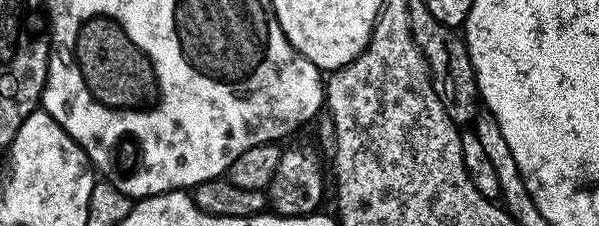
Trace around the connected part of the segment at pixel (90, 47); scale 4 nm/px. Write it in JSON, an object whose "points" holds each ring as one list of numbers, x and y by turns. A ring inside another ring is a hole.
{"points":[[80,22,76,26,76,30,88,30,82,36,82,40,72,42,72,50,78,50,78,68,88,72,88,74,80,74,80,78,90,78,90,84,82,84,82,86,92,88,96,92,96,104,94,106,100,106,102,110,112,112,112,102,114,102,114,114,116,116,118,116,118,106,138,106,140,80,136,78,136,82,134,82,134,76,132,76,134,68,132,66,136,66,136,72,140,74,140,78,146,78,148,70,146,70,146,64,142,62,142,58,136,52,132,52,124,34,108,22],[112,54,116,60,122,60,124,68,130,66,130,74,126,70,126,74,116,78,116,82,112,80],[124,56,128,56,128,62]]}

